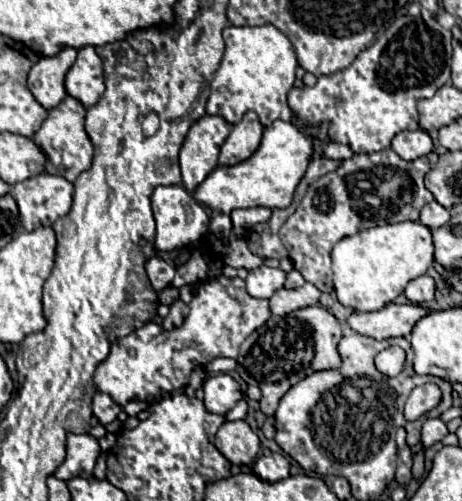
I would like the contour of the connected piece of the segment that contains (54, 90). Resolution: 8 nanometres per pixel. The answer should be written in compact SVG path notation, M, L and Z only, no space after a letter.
M66 46L56 56L50 58L44 56L32 66L28 74L28 88L46 110L58 106L66 98L64 76L74 64L74 60L76 60L76 48Z

